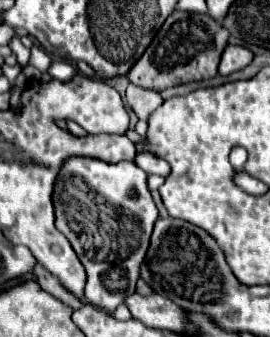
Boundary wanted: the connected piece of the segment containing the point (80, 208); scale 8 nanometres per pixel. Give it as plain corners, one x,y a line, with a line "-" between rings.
92,158
66,160
56,178
52,196
56,226
70,240
86,268
86,300
108,314
134,294
138,270
148,250
154,222
158,220
158,210
146,186
146,178
148,174
134,162
106,164

